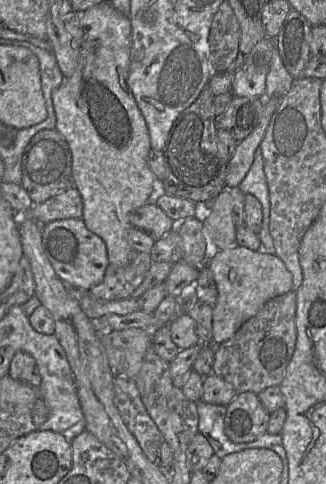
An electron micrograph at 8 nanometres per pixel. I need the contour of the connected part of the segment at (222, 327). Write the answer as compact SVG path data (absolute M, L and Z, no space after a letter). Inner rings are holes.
M242 246L219 251L207 266L218 290L212 312L212 343L220 344L231 338L240 326L255 315L271 298L292 290L292 274L275 254L263 250L253 251Z

